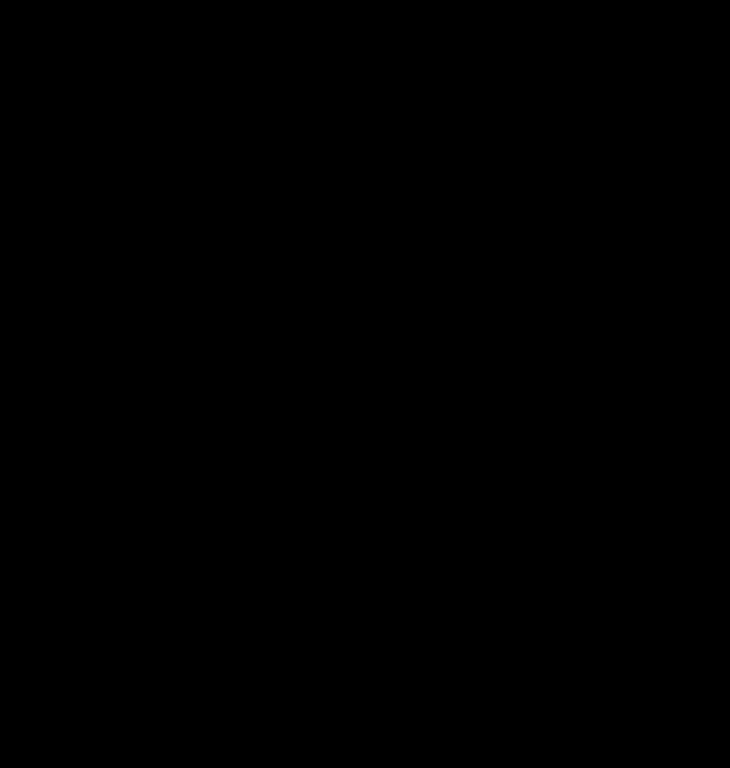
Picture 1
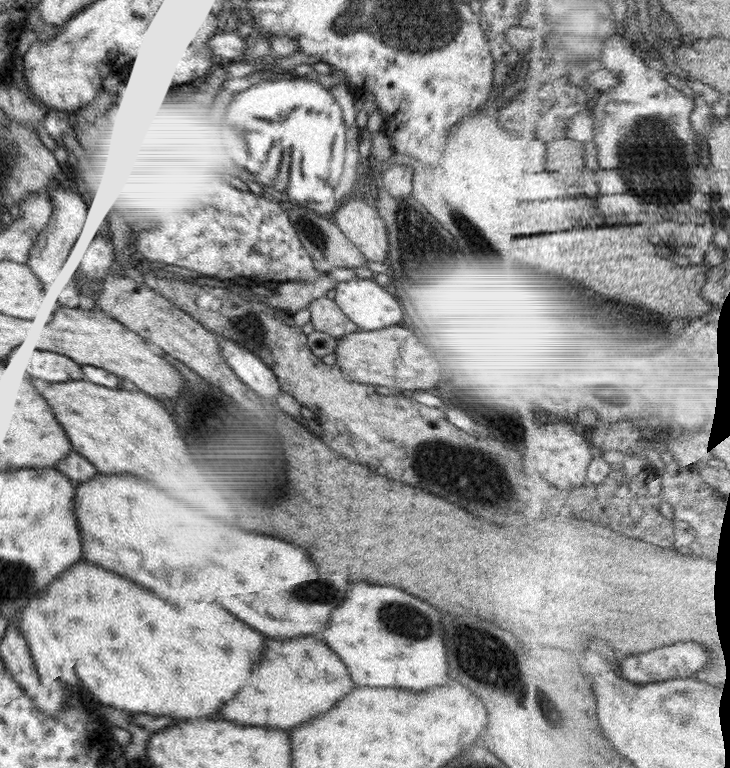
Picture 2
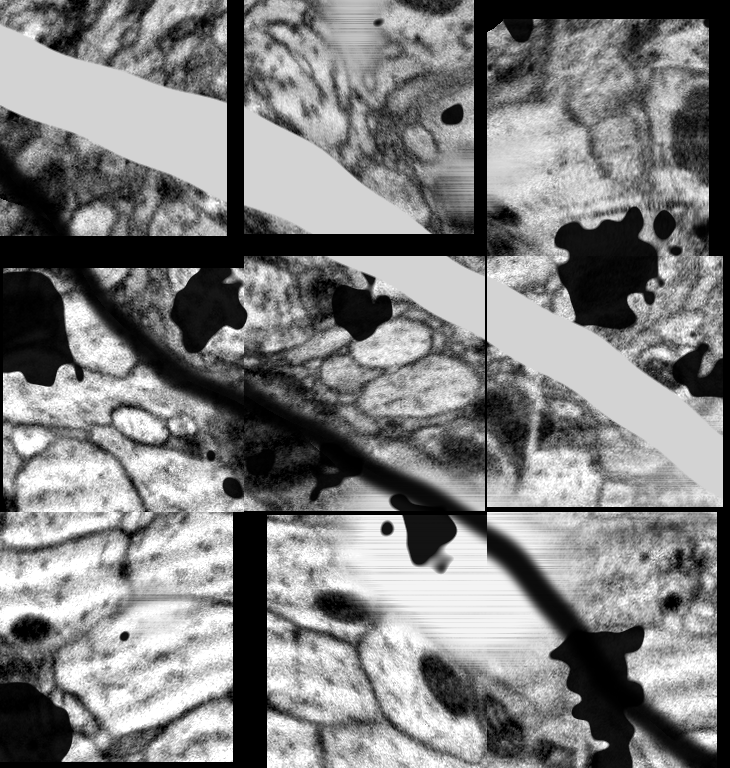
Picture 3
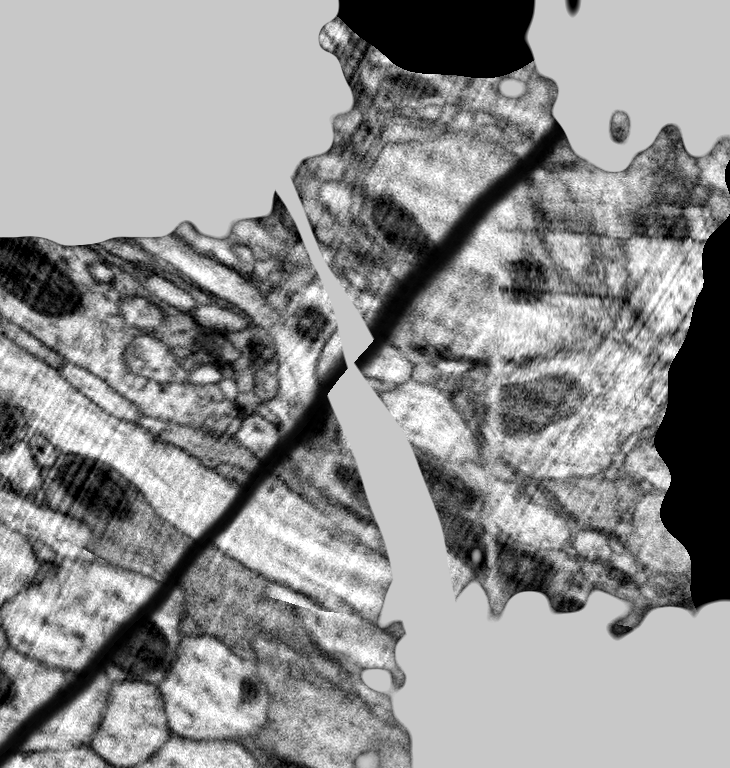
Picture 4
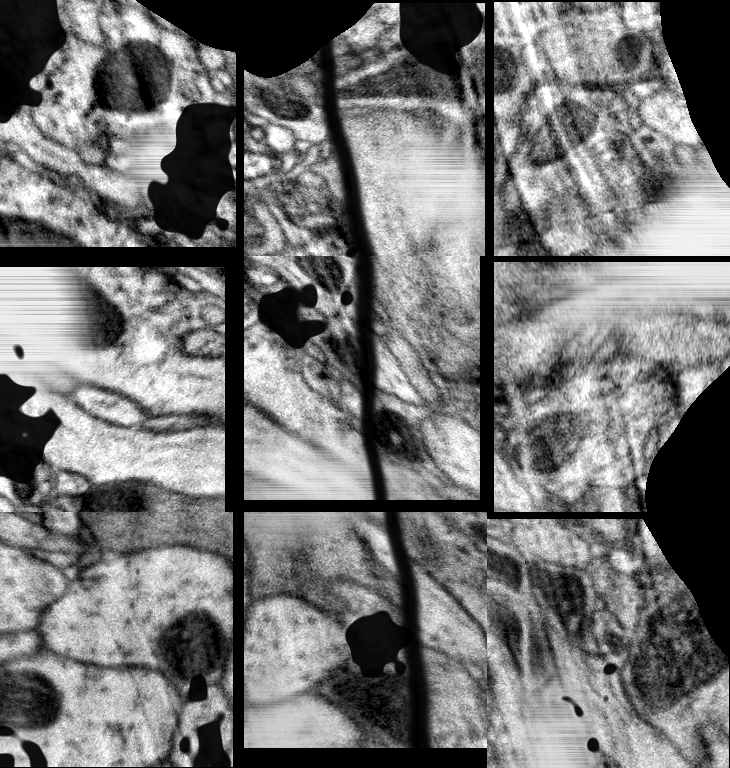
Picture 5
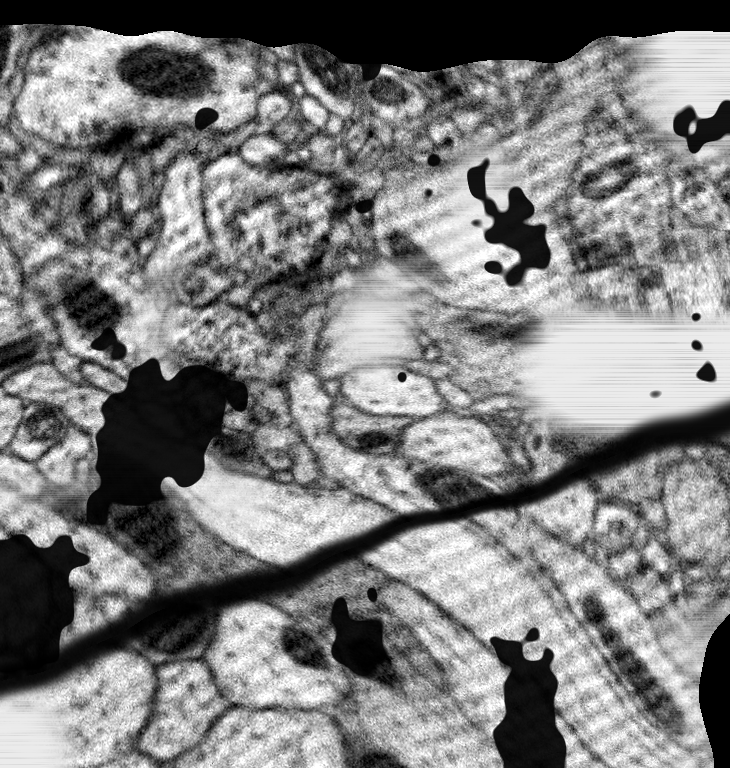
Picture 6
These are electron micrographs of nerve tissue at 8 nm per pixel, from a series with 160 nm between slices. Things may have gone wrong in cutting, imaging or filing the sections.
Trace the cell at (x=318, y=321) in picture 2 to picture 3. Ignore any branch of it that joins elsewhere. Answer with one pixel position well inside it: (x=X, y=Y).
(x=337, y=370)

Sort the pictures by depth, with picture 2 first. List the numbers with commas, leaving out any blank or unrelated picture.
2, 3, 6, 4, 5

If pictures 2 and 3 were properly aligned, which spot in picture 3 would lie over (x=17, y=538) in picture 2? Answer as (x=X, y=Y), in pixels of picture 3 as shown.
(x=74, y=599)

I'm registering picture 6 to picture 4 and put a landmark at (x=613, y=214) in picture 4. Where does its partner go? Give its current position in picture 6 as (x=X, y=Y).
(x=658, y=242)

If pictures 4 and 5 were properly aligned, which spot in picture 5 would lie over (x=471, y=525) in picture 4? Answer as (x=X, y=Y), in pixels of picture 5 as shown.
(x=506, y=552)

